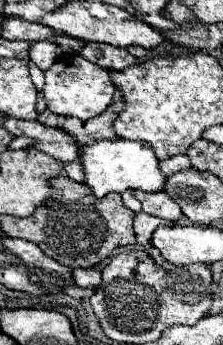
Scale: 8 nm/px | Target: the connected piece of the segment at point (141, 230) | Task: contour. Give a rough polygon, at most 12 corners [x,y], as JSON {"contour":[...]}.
{"contour":[[138,212],[134,218],[136,242],[148,244],[158,226],[176,222]]}

